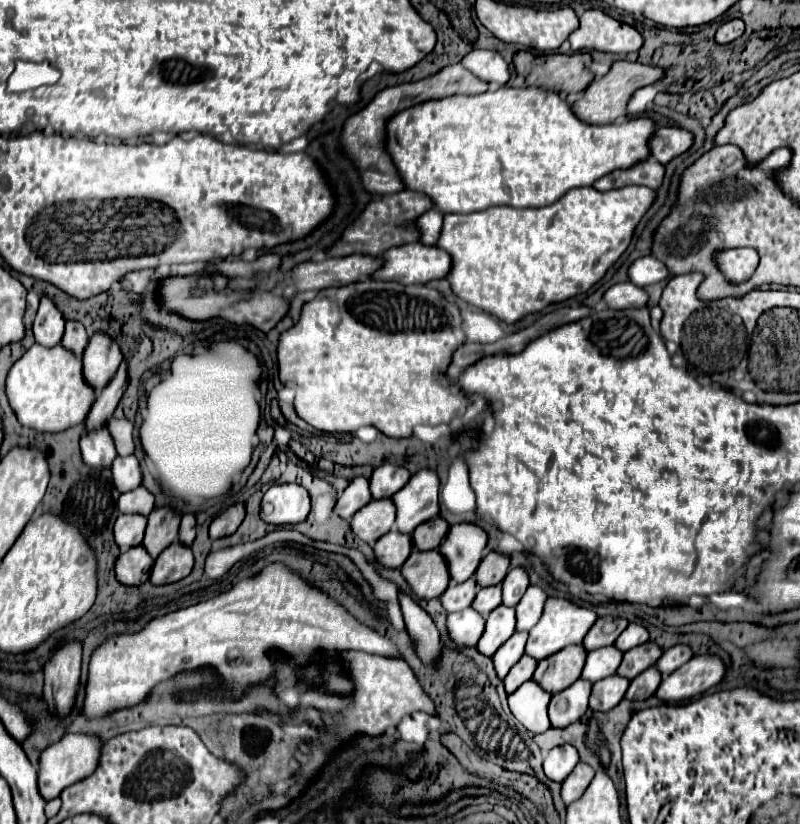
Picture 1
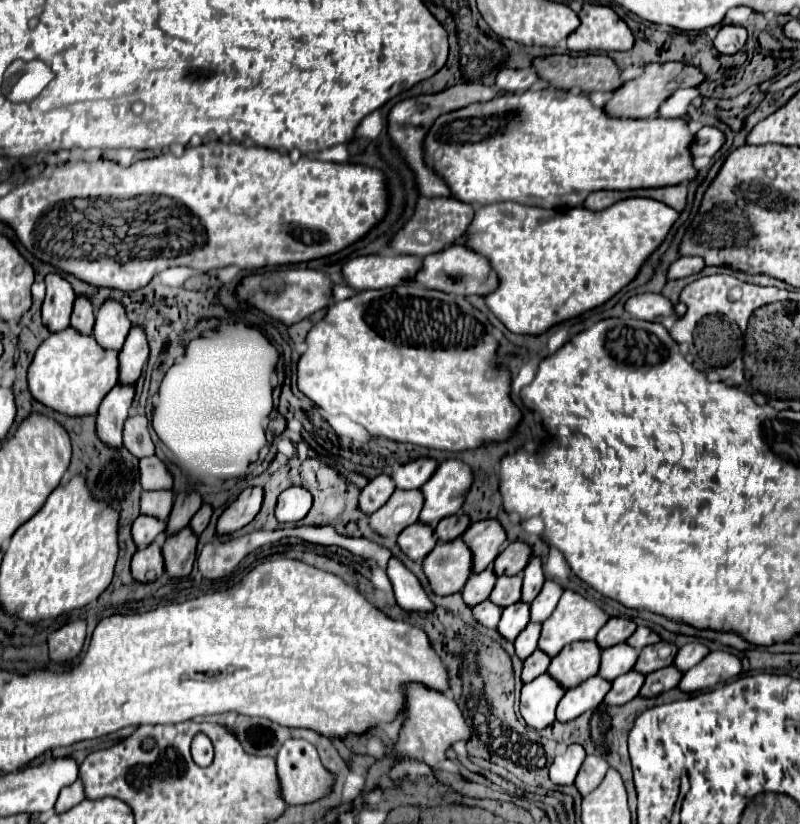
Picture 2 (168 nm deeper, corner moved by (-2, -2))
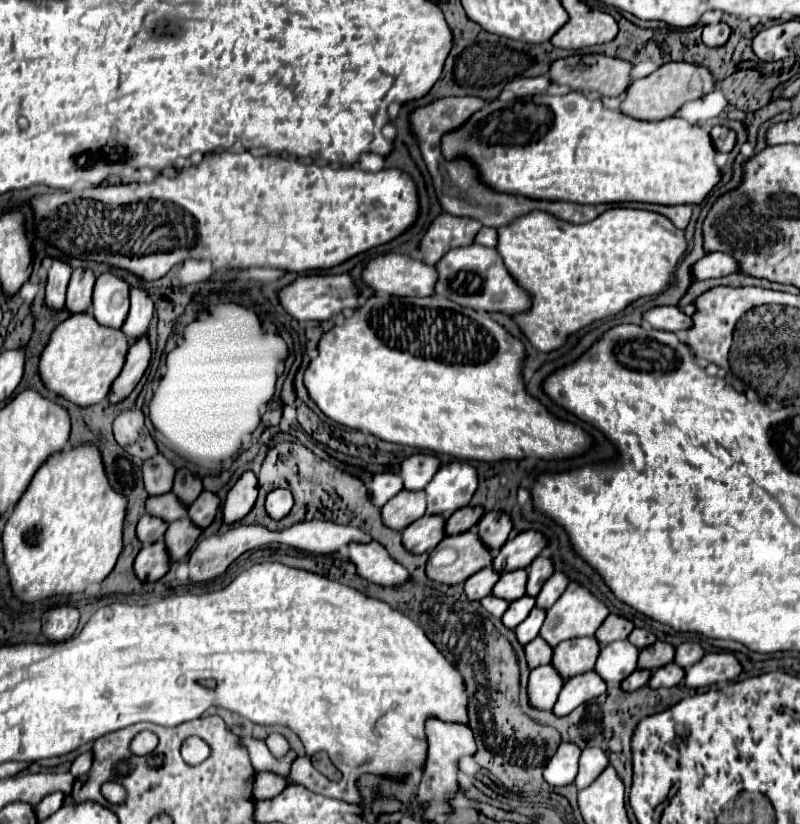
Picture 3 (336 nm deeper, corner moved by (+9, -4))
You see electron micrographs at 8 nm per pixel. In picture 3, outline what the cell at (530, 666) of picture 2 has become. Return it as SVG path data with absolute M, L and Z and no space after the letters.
M540 636L534 638L530 644L526 644L524 652L526 652L526 664L530 670L534 670L542 664L550 664L550 660L552 660L552 648Z

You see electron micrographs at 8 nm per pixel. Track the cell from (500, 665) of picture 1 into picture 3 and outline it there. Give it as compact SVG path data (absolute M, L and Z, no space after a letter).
M534 608L532 612L530 612L530 616L514 630L516 632L516 638L518 638L518 642L522 644L522 646L526 646L530 640L534 640L536 636L538 636L538 632L540 632L540 626L542 626L542 622L544 622L544 610L540 610L540 608Z

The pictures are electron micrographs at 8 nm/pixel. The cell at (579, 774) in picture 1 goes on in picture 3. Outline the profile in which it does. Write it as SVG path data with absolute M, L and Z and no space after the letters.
M586 748L580 756L580 770L574 780L578 790L584 790L588 784L592 784L592 780L596 780L606 766L608 758L600 748Z

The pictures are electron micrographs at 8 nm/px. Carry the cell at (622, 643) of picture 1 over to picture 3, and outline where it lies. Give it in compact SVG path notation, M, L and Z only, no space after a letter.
M634 628L632 632L630 632L630 636L628 636L628 640L638 648L638 650L642 650L642 648L646 648L646 646L650 646L650 644L654 644L656 642L656 636L652 634L652 632L648 632L648 630L642 630L642 628Z

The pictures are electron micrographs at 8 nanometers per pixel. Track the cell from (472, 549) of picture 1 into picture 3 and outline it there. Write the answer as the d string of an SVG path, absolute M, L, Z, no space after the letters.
M488 512L478 522L478 538L482 540L482 544L486 544L486 548L490 548L490 552L496 552L506 542L510 530L510 516L502 512Z

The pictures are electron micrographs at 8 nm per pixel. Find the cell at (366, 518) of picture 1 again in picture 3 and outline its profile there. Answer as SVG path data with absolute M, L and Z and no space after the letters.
M402 490L386 506L382 506L382 524L390 530L404 530L414 520L422 518L426 512L426 494Z

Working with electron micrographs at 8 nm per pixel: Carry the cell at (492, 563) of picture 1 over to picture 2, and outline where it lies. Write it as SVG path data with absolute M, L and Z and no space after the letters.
M511 542L507 548L501 550L501 554L495 560L495 574L497 576L515 576L519 574L531 558L531 546L525 542Z

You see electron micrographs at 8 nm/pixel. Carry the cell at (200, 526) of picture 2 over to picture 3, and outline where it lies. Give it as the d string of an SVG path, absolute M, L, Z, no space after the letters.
M202 492L194 504L188 508L188 518L198 526L198 528L206 528L210 526L210 522L214 520L216 512L220 508L220 500L212 494L212 492Z

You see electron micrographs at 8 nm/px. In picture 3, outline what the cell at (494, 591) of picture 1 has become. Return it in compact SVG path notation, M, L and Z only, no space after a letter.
M514 570L500 576L498 584L492 588L492 594L512 602L524 596L524 588L526 588L526 570Z

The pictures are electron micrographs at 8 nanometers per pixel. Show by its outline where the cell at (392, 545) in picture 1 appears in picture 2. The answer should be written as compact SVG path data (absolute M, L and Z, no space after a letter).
M415 522L407 526L401 536L399 536L399 546L401 550L415 562L421 562L439 542L435 528L433 526L423 526L421 522Z

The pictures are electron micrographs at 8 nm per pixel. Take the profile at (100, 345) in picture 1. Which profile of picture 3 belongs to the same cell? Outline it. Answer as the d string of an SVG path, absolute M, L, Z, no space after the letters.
M106 272L96 280L94 286L94 296L92 296L92 308L94 308L94 318L98 324L106 328L120 328L126 320L128 314L128 284L116 274L116 272Z

